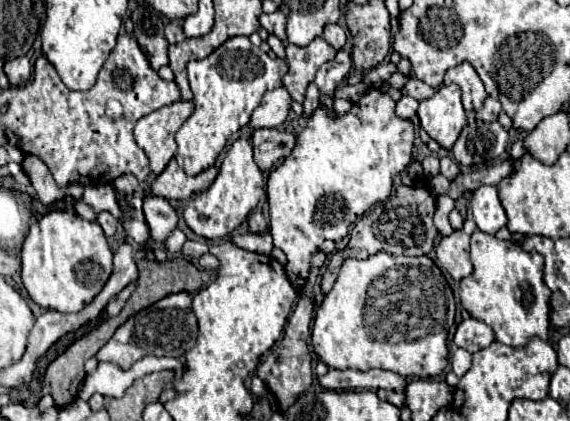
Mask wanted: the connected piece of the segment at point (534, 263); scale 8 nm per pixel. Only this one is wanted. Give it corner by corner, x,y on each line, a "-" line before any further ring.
475,230
471,236
471,262
473,272
463,278
461,282
461,304
463,308
483,322
487,322
495,330
495,338
507,346
525,346
529,338
539,336
543,340
549,340
549,296
551,290
547,290
543,282
543,258
539,254
525,252
519,244
511,244
507,240
499,240
491,234
485,234
481,230

